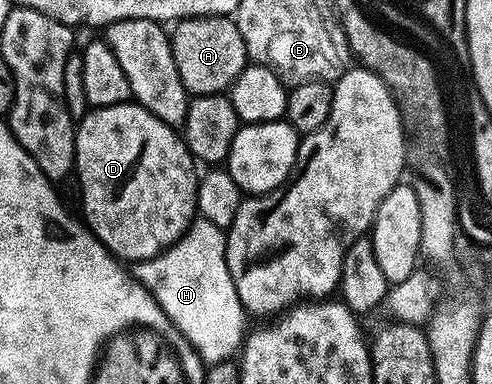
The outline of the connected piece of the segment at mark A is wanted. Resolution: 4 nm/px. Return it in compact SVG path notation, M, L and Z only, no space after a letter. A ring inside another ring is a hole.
M192 16L189 20L178 21L174 25L175 33L170 33L171 53L173 62L177 66L177 74L185 86L185 90L192 97L218 96L226 93L235 80L248 67L245 42L241 38L241 30L237 30L231 16Z

